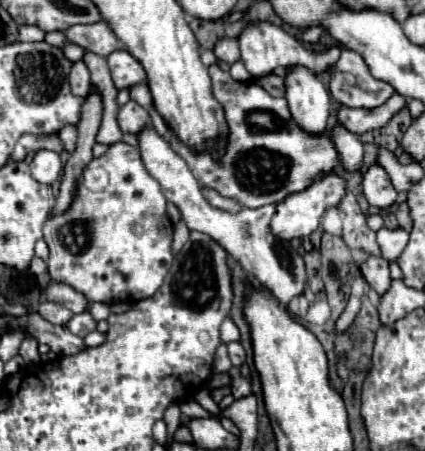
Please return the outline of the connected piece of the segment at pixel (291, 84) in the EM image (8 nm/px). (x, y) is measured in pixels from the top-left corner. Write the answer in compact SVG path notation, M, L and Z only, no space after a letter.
M292 67L286 81L286 101L302 133L324 133L330 115L330 95L306 67Z

